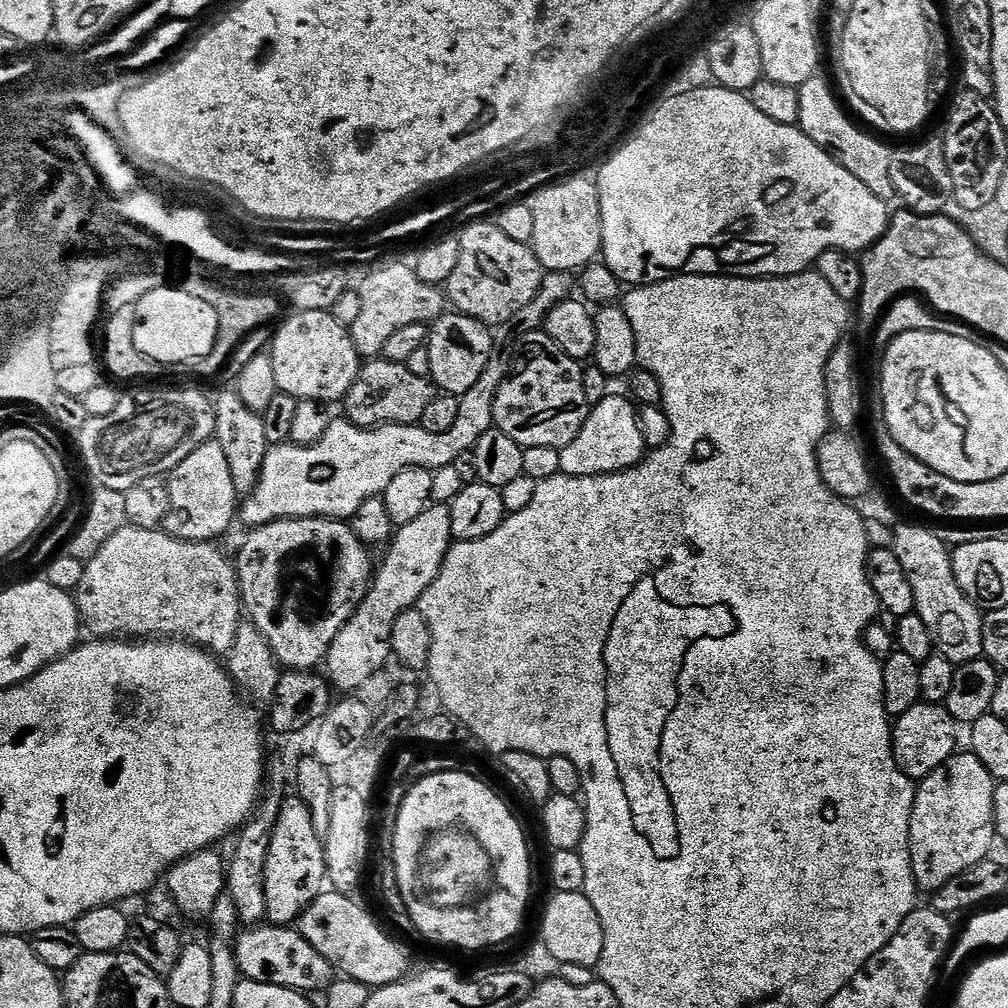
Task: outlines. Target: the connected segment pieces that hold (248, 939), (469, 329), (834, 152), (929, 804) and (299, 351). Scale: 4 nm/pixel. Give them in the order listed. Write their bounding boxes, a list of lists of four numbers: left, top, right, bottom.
[[236,926,334,994],[427,310,492,398],[798,74,894,201],[910,750,998,894],[270,311,362,402]]

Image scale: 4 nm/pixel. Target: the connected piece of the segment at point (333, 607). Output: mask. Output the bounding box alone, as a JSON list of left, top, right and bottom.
[234,518,374,672]

